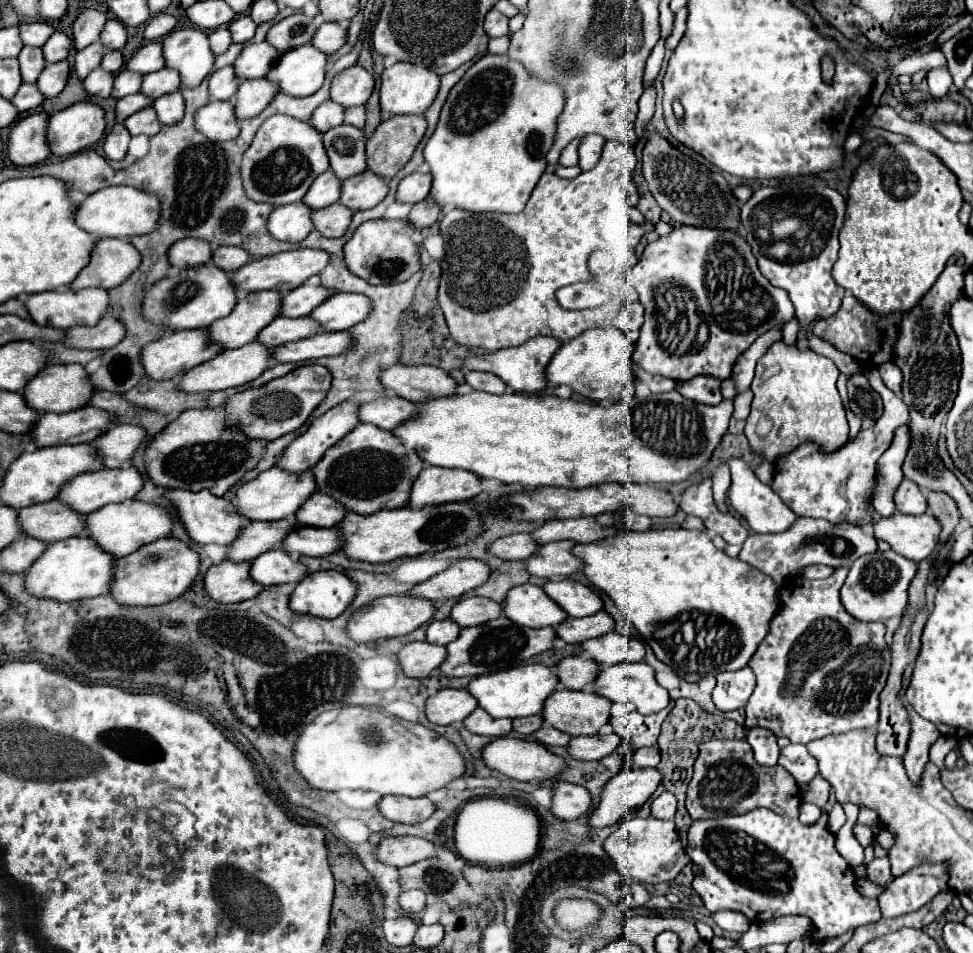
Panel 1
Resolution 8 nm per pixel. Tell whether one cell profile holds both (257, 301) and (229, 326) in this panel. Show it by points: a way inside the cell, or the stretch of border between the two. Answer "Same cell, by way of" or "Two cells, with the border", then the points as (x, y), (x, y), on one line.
Same cell, by way of (247, 317)

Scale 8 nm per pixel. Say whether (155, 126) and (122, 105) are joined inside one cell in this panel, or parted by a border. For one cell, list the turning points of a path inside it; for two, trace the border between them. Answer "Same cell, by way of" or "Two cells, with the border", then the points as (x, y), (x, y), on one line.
Two cells, with the border (124, 123), (124, 121), (127, 118), (129, 118), (129, 116), (136, 114), (137, 112), (139, 112), (139, 110), (144, 110), (145, 108), (152, 106)

